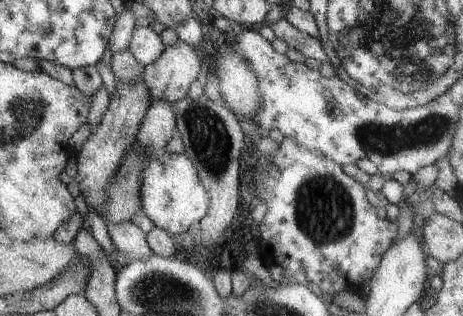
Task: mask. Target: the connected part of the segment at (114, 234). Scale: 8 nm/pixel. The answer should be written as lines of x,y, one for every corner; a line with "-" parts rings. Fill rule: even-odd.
106,221
106,225
114,247
127,253
131,261
149,259
154,254
145,241
146,233
133,222
111,223
111,221

